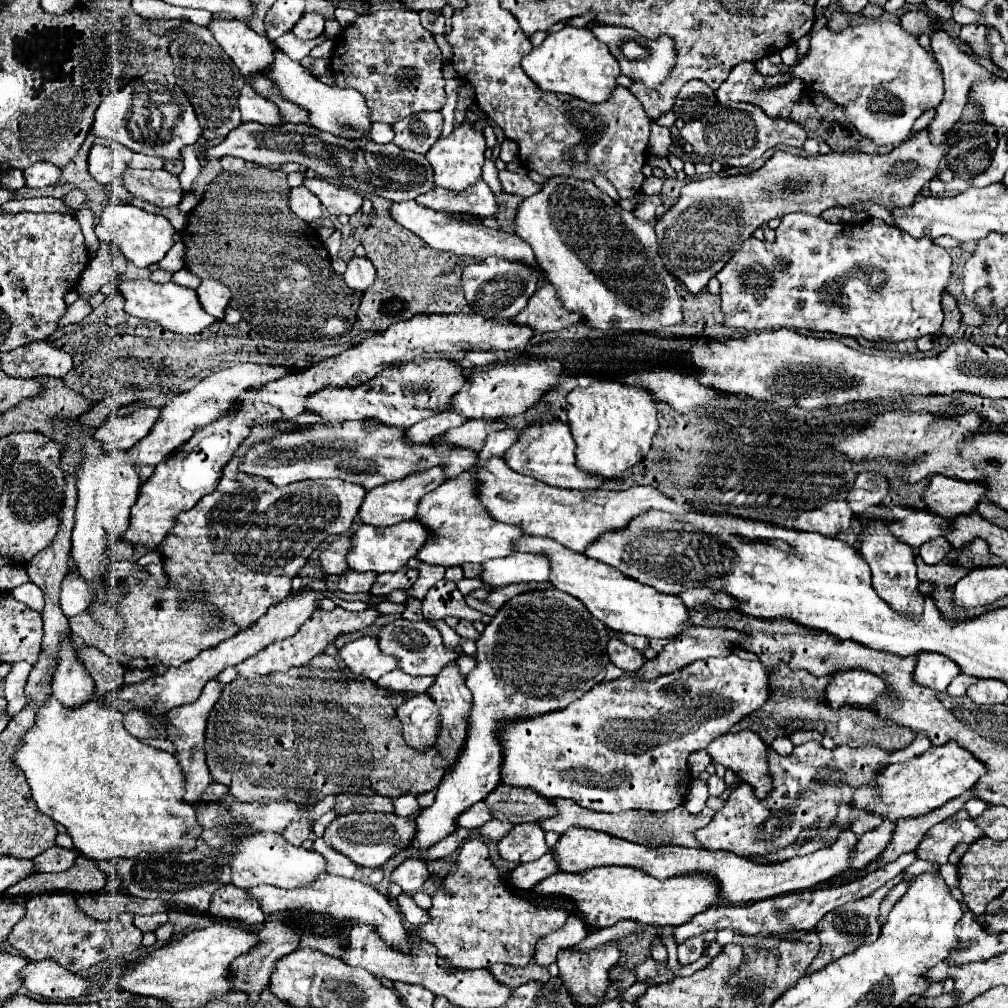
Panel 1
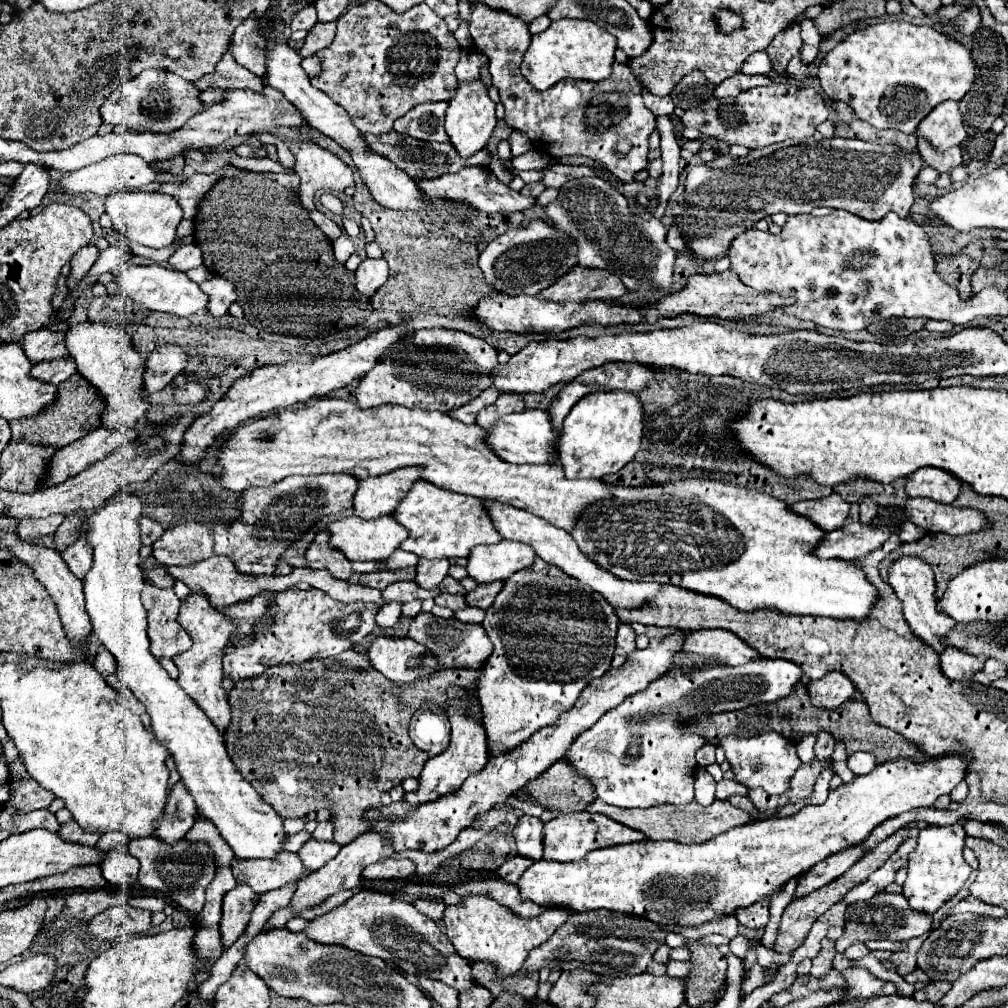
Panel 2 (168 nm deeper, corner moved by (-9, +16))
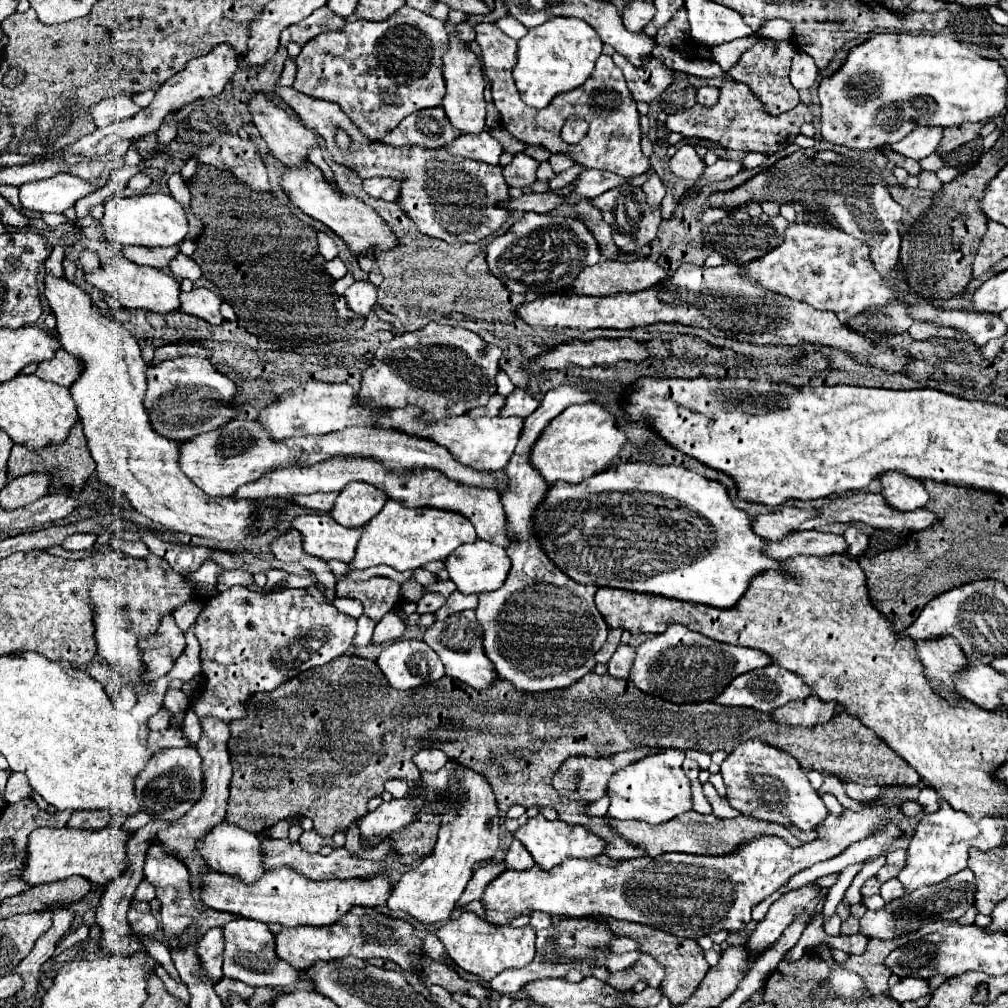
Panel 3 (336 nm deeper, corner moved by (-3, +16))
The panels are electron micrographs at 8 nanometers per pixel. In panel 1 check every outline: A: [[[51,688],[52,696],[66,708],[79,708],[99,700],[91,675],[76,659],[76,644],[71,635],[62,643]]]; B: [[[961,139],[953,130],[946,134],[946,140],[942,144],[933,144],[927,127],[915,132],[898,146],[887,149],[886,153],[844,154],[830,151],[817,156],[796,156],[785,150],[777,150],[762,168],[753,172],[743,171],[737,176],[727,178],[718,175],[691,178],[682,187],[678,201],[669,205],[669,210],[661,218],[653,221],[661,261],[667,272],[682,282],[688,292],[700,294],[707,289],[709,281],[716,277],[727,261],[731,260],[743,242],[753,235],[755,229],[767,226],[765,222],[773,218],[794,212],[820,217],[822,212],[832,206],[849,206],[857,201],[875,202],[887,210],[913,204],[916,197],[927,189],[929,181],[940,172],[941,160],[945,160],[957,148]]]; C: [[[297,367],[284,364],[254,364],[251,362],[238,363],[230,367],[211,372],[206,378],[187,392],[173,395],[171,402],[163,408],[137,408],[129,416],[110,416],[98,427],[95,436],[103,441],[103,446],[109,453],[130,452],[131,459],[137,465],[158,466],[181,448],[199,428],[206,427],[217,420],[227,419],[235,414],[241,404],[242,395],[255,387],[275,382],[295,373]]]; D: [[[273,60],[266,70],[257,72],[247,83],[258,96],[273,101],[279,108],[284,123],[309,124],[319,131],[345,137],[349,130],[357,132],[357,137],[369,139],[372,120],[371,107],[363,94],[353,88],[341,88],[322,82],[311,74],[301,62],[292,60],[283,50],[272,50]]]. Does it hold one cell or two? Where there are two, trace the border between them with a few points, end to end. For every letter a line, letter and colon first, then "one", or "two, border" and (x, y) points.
A: one
B: one
C: two, border (161, 408), (157, 421), (128, 451)
D: two, border (270, 98), (277, 94), (299, 107), (307, 115), (309, 123)

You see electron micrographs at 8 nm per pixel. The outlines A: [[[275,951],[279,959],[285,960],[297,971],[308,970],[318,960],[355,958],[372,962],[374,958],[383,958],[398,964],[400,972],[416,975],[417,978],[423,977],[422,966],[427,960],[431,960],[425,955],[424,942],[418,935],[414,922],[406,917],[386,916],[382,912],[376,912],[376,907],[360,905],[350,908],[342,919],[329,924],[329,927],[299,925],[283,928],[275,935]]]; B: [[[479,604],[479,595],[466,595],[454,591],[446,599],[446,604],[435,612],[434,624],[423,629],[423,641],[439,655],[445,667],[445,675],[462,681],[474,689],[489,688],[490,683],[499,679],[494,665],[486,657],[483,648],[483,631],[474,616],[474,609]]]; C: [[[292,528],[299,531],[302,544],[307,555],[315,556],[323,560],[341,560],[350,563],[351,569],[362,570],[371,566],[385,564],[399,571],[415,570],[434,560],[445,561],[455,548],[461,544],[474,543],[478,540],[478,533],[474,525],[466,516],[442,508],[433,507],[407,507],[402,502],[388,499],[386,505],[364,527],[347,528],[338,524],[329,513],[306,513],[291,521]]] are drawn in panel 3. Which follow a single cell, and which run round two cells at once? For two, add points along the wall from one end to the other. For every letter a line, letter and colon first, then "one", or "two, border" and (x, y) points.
A: one
B: two, border (473, 610), (463, 609), (437, 620)
C: two, border (363, 527), (356, 545), (350, 562)

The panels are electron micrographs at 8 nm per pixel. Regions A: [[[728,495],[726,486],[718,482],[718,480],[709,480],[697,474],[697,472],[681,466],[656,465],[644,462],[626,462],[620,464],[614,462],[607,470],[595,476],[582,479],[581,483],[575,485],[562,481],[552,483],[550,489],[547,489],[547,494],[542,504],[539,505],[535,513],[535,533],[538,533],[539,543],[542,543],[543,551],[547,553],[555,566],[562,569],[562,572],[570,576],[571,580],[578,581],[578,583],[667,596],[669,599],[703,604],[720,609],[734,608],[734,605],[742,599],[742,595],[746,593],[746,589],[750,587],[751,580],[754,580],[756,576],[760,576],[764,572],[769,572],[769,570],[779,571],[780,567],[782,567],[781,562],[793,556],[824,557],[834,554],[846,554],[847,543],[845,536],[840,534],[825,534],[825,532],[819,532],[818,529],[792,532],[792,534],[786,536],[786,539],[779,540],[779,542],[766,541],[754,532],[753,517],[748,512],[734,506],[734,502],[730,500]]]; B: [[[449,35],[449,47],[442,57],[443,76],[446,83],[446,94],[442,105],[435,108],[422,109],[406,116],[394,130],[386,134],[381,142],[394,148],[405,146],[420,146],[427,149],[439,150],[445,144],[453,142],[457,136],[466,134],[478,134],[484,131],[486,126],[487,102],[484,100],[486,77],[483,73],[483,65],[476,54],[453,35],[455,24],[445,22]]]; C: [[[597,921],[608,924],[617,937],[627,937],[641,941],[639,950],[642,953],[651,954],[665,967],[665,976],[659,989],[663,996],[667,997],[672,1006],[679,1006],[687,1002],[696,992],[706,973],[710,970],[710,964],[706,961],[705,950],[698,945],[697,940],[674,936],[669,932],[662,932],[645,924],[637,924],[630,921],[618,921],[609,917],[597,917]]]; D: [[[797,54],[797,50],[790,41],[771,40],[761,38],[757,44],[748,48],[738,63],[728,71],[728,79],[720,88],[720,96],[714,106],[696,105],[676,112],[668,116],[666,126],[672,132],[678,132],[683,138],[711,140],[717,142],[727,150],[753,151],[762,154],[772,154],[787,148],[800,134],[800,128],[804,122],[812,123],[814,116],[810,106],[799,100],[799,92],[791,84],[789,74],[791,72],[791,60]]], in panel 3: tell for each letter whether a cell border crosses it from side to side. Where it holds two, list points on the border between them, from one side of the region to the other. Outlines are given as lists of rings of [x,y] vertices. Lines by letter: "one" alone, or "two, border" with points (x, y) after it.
A: two, border (769, 541), (763, 550), (780, 563)
B: two, border (442, 105), (449, 123), (461, 134)
C: one
D: two, border (729, 79), (744, 83), (771, 114), (788, 111), (800, 102)

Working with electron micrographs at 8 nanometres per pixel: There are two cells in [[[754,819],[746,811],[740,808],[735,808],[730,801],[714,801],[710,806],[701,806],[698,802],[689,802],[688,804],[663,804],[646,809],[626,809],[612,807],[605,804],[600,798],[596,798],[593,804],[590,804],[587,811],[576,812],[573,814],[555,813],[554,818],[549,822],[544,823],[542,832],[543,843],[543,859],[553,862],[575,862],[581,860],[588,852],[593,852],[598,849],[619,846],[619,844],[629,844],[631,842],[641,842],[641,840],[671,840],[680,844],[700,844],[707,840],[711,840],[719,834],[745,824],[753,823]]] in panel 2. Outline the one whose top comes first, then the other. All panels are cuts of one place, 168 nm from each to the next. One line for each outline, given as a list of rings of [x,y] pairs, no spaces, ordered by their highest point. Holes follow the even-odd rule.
[[[596,798],[593,804],[590,804],[587,811],[590,813],[602,814],[612,818],[632,830],[642,832],[646,839],[650,840],[671,840],[680,844],[700,844],[711,840],[719,834],[745,824],[753,823],[754,819],[746,811],[735,808],[730,801],[714,801],[710,806],[701,806],[698,802],[689,802],[688,804],[663,804],[646,809],[626,809],[612,807],[605,804],[600,798]]]
[[[588,811],[573,814],[555,813],[552,820],[544,823],[542,836],[543,859],[553,862],[575,862],[575,860],[581,860],[588,852],[646,840],[642,832],[619,824],[608,816]]]

